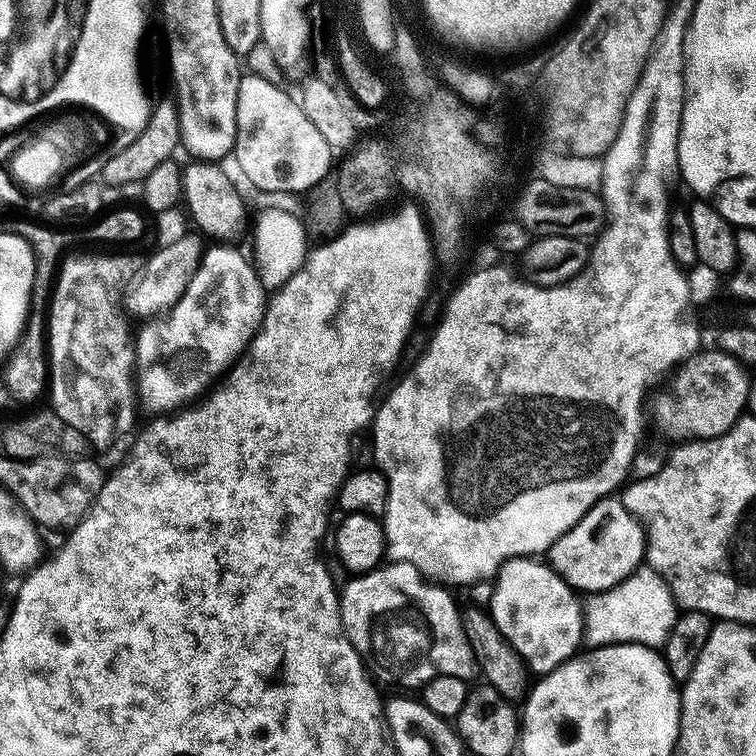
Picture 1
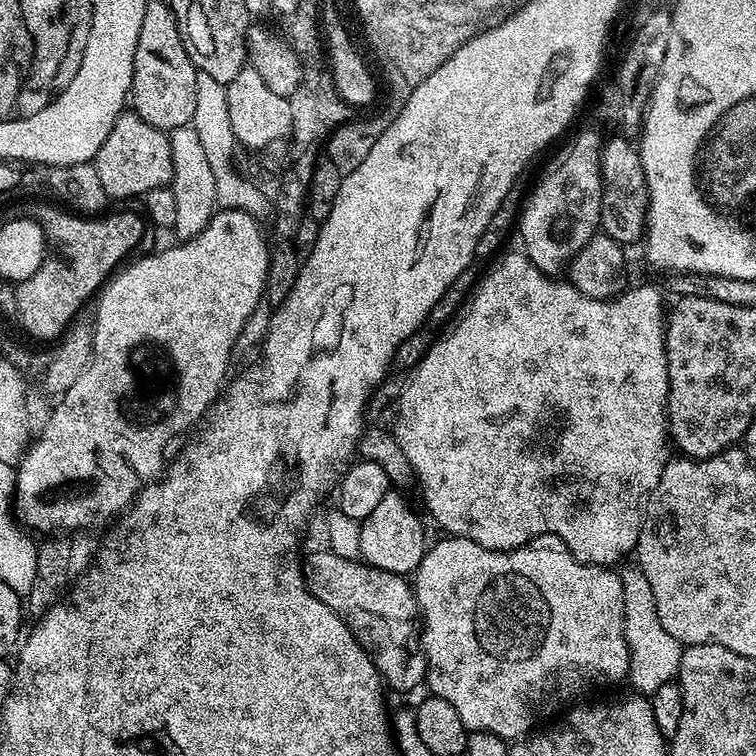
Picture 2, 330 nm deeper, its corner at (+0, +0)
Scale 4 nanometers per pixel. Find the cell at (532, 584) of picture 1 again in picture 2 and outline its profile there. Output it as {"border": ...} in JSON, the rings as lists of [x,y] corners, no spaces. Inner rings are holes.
{"border":[[[449,535],[448,540],[440,540],[436,545],[429,547],[424,553],[424,561],[416,567],[414,573],[414,591],[416,594],[416,606],[418,609],[419,619],[422,621],[422,647],[424,656],[428,659],[428,675],[426,677],[426,688],[429,693],[434,694],[438,698],[446,698],[446,702],[450,702],[450,706],[454,706],[454,710],[458,710],[462,722],[467,728],[473,732],[489,732],[490,734],[498,734],[504,740],[515,742],[531,733],[539,720],[551,721],[555,712],[563,713],[569,706],[575,705],[587,692],[596,692],[599,688],[608,688],[611,684],[616,684],[619,680],[623,681],[628,675],[628,663],[630,662],[630,654],[628,653],[628,643],[626,642],[626,634],[624,633],[624,603],[622,602],[622,582],[620,581],[619,571],[613,570],[611,567],[602,564],[583,564],[581,560],[575,560],[572,553],[563,547],[556,548],[536,548],[540,546],[525,546],[522,548],[513,548],[511,552],[496,552],[492,548],[486,546],[478,546],[478,542],[467,540],[461,536]],[[472,546],[476,547],[476,610],[472,608]]]}

